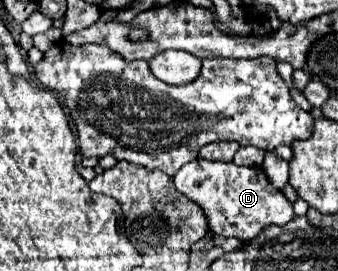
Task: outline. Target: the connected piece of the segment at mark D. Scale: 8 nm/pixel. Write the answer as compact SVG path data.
M193 160L185 164L175 174L175 188L185 194L189 200L197 202L203 208L207 226L217 236L233 236L241 242L251 242L271 224L283 226L295 218L291 202L277 190L265 176L263 170L251 166L237 166L233 162L211 162L211 160Z

